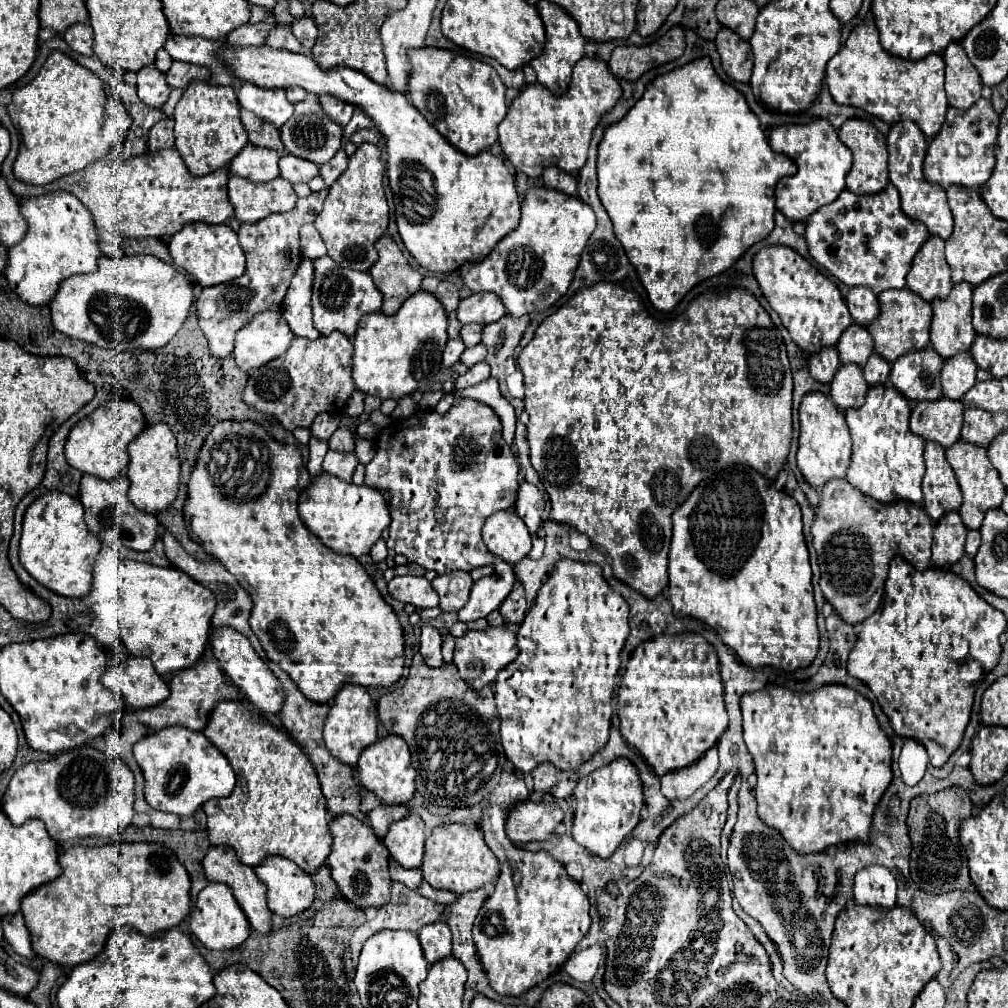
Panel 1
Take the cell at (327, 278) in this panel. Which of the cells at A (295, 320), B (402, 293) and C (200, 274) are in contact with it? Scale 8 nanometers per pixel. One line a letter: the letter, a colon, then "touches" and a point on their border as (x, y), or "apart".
A: touches (310, 300)
B: touches (378, 289)
C: apart

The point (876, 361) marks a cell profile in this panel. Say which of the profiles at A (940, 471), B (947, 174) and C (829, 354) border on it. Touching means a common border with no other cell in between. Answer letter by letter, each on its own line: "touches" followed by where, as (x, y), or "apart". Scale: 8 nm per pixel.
A: apart
B: apart
C: apart

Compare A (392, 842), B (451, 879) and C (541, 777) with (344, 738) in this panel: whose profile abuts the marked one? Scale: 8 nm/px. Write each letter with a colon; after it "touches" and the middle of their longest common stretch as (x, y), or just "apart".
A: apart
B: apart
C: apart

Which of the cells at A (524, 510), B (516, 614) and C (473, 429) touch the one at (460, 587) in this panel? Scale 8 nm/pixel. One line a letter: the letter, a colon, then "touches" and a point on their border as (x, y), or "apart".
A: apart
B: apart
C: touches (454, 571)

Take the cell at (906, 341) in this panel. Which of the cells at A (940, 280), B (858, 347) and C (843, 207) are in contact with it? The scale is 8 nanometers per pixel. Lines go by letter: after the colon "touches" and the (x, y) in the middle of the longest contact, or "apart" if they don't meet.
A: touches (918, 294)
B: touches (872, 338)
C: touches (891, 288)

